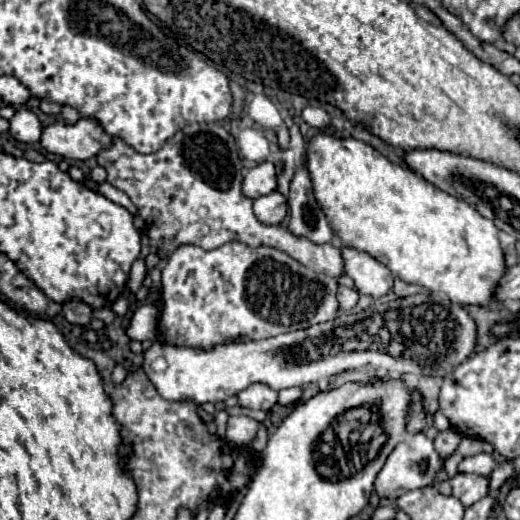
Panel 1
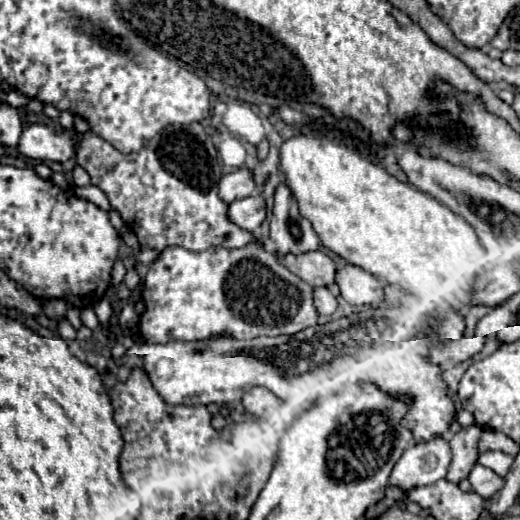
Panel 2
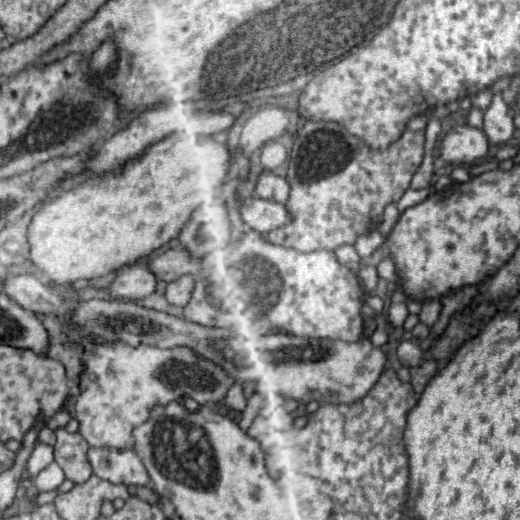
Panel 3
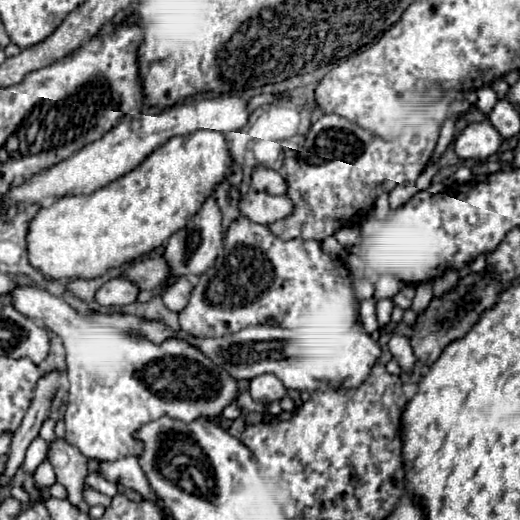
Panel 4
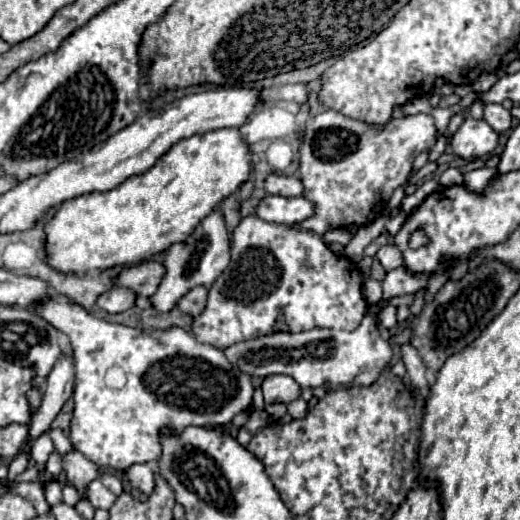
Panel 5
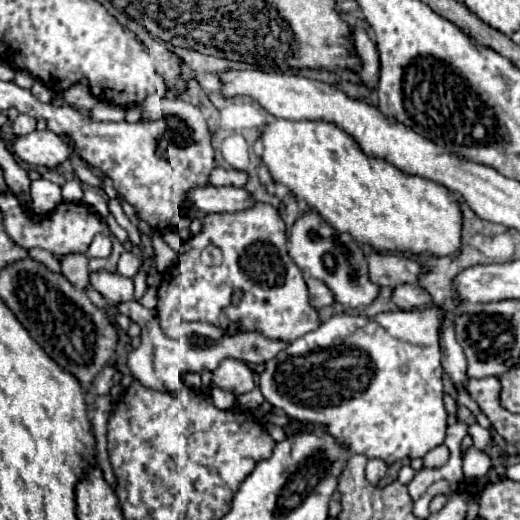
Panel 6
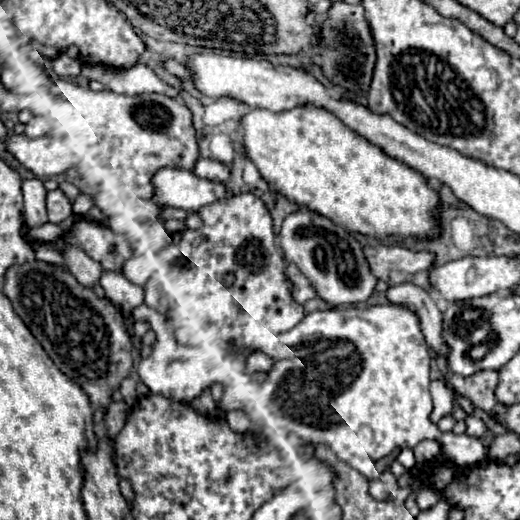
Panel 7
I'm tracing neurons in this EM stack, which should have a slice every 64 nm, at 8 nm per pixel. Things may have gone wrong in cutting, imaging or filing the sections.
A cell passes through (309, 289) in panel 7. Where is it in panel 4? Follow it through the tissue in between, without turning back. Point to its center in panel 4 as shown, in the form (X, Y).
(174, 298)

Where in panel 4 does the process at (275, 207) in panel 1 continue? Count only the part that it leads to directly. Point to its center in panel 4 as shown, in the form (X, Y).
(260, 208)

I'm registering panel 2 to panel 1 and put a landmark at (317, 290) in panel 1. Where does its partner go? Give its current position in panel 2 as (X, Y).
(299, 294)

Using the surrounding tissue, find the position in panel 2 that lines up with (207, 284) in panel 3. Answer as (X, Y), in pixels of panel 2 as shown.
(295, 294)

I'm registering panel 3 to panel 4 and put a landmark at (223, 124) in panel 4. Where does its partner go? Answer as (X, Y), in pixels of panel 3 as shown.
(214, 128)

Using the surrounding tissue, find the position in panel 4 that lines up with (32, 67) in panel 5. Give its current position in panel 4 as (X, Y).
(41, 69)

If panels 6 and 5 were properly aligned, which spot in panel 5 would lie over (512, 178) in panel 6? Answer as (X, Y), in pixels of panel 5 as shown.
(6, 187)

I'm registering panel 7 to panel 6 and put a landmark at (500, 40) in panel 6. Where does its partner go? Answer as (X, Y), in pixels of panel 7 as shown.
(489, 32)

